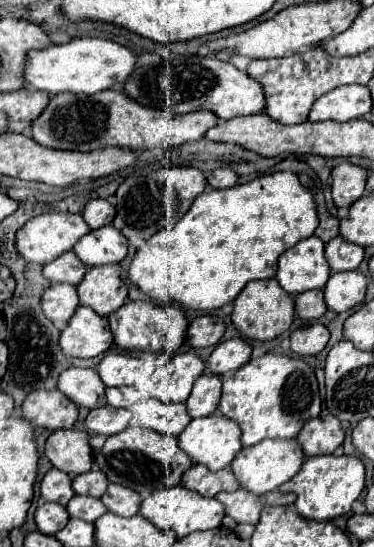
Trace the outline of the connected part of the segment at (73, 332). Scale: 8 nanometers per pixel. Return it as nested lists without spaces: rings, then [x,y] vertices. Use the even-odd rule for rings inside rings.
[[[79,306],[67,328],[61,332],[59,342],[67,356],[95,358],[111,348],[113,334],[105,316],[99,316],[93,308]]]

